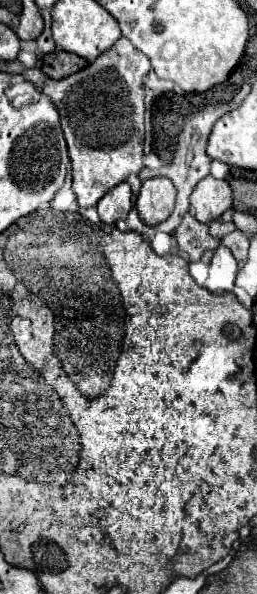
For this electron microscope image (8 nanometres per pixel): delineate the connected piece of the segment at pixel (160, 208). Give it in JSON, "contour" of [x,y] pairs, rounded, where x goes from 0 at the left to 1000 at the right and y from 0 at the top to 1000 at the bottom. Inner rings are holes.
{"contour":[[[584,300],[553,310],[529,350],[560,377],[607,380],[677,354],[677,310],[654,300]]]}

